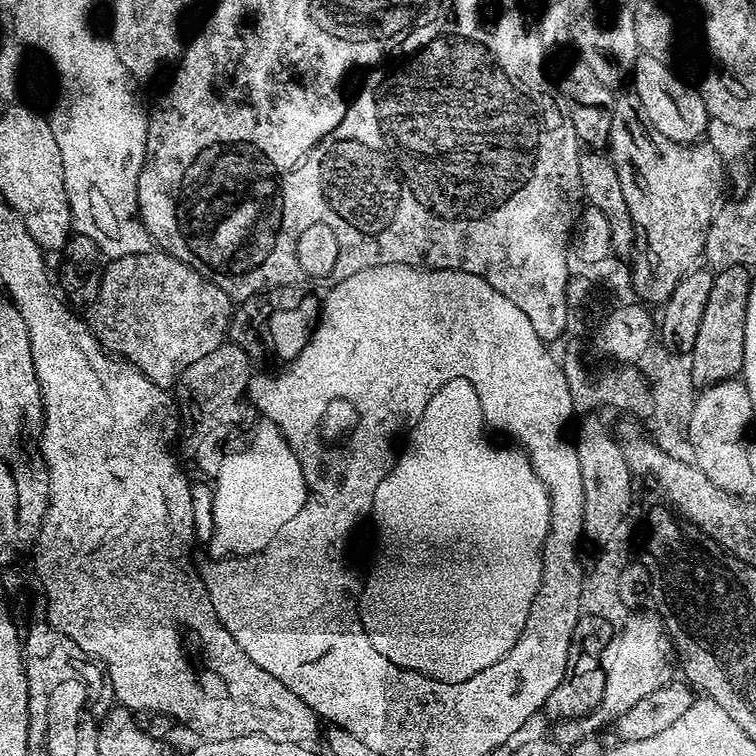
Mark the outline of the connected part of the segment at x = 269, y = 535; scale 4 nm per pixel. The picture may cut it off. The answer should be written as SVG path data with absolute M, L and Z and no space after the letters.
M263 419L246 449L227 453L214 477L212 534L208 544L212 560L233 559L263 552L266 545L298 514L308 499L300 460L289 448L272 420Z

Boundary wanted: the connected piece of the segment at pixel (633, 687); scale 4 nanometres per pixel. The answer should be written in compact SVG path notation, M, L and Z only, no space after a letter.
M632 614L628 621L625 622L624 625L619 625L618 631L612 635L610 638L610 642L607 646L604 647L604 653L602 654L602 658L600 661L602 662L602 670L604 671L604 692L600 695L600 702L596 705L595 708L592 709L591 712L588 713L586 716L581 716L574 720L561 720L559 723L555 725L556 733L554 733L554 739L556 743L562 744L565 746L574 745L578 743L584 737L595 737L597 735L599 728L604 727L606 724L611 725L616 719L618 719L622 714L626 714L626 710L630 710L630 706L634 706L641 698L646 698L646 694L650 694L654 690L658 690L662 687L662 685L669 683L673 679L672 676L672 668L668 665L668 656L666 653L660 649L660 640L659 636L662 636L662 624L659 619L655 615L652 616L634 616L638 614Z

